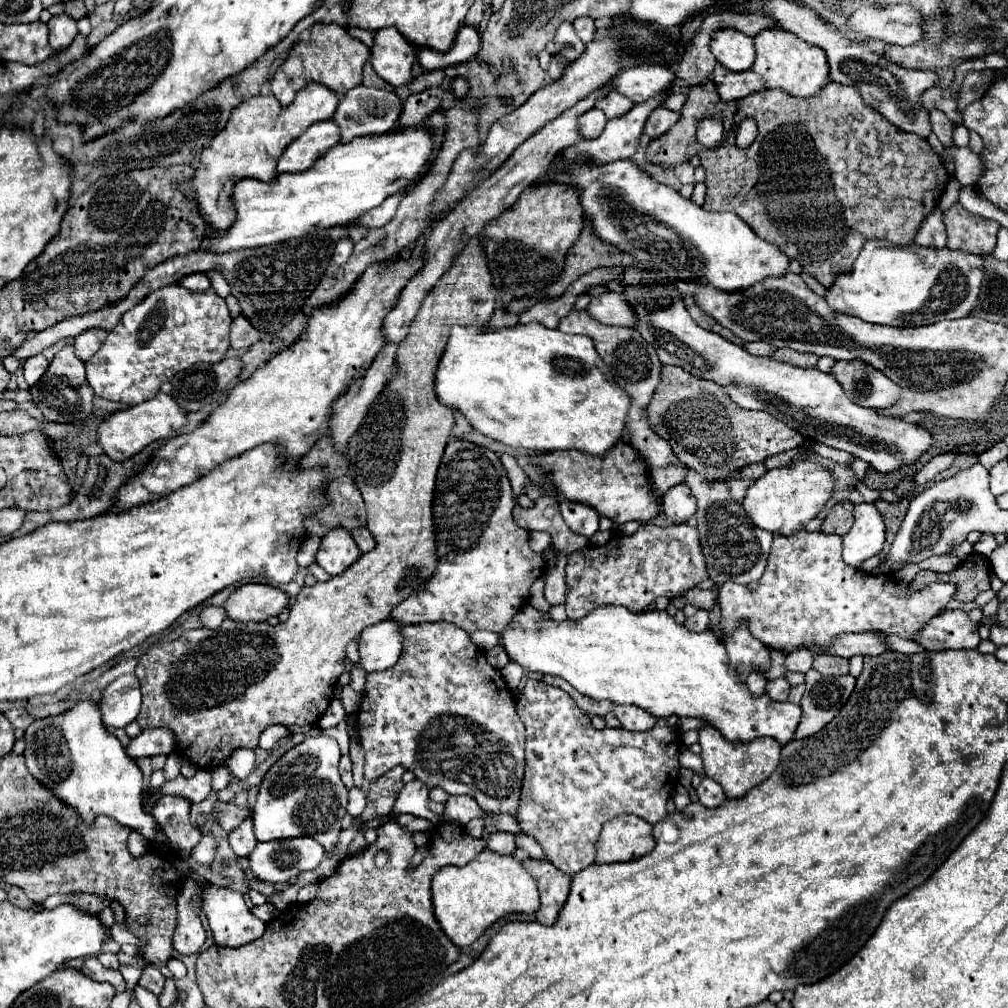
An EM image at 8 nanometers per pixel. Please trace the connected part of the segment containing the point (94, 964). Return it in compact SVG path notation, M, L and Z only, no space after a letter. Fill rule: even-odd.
M90 957L90 959L84 963L82 973L86 973L86 975L88 975L90 979L94 979L94 981L104 981L104 983L114 985L116 993L122 993L122 991L126 989L126 981L124 981L122 973L102 967L102 963L100 963L96 957Z

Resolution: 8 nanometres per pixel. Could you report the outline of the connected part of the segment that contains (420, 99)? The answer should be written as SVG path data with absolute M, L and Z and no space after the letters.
M440 87L426 89L426 93L410 95L402 103L402 113L400 113L396 125L398 127L414 127L414 125L420 125L430 113L434 113L438 109L440 101L442 101L442 89Z

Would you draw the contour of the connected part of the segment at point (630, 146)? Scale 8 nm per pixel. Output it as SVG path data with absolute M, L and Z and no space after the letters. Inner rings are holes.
M662 93L662 101L646 101L646 105L634 105L626 115L610 119L600 137L568 147L564 157L570 161L578 157L594 157L600 163L630 159L640 145L642 129L648 115L656 107L660 107L670 95L672 93Z

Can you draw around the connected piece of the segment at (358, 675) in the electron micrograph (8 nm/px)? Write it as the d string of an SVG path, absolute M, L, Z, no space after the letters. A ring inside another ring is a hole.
M358 667L352 669L352 673L350 673L350 687L356 693L362 693L364 691L364 677L366 677L366 673L362 669L358 669Z

